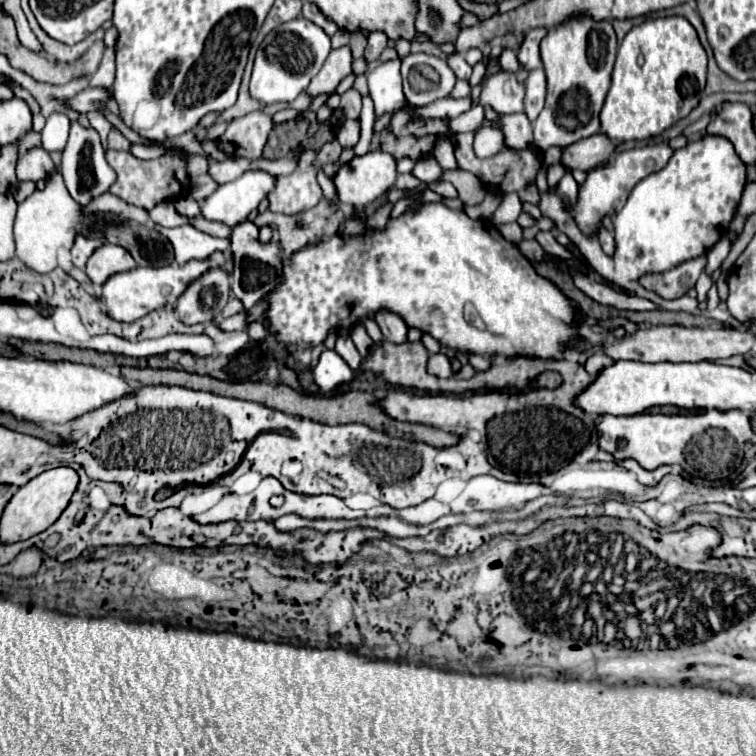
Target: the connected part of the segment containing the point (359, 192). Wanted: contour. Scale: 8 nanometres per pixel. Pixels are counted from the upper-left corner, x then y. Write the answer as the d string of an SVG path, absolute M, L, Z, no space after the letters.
M380 148L374 152L366 152L364 156L354 156L350 162L342 164L332 176L336 196L342 204L350 206L366 206L380 194L388 192L396 184L396 160L392 154L384 154Z

